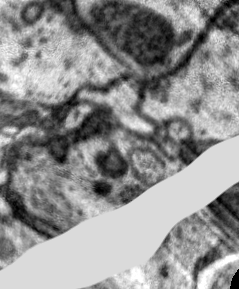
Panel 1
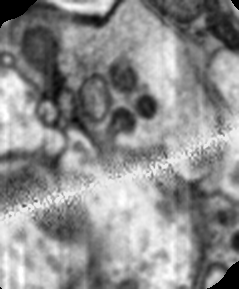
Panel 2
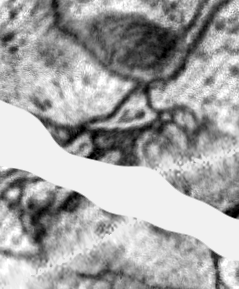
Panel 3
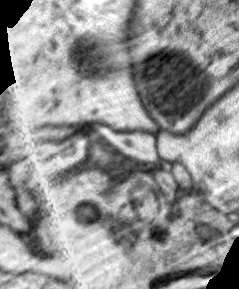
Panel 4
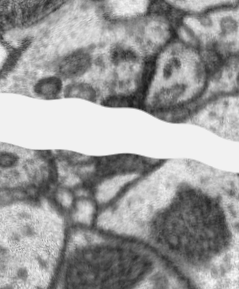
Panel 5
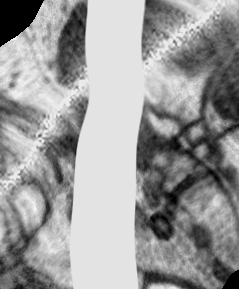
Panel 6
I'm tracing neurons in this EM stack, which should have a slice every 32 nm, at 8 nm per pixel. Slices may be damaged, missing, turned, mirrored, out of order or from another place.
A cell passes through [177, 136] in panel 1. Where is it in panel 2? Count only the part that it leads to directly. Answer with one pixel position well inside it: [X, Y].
[49, 109]

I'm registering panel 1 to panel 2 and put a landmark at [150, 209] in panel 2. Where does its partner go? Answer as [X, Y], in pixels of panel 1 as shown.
[48, 88]

